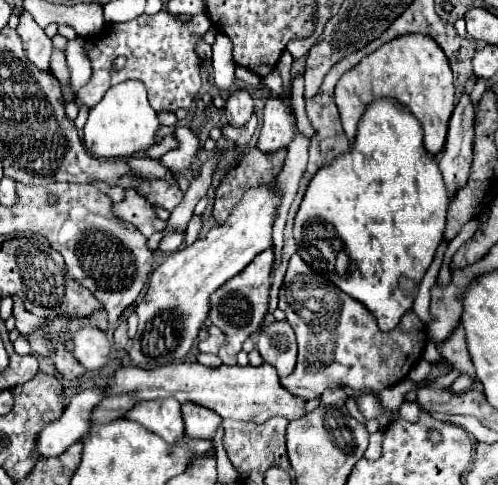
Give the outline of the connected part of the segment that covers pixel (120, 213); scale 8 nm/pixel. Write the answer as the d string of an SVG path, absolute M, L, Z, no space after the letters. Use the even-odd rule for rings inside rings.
M126 189L126 199L122 203L114 203L114 215L136 225L144 237L150 237L156 229L166 229L166 221L156 217L152 203L142 199L134 189Z

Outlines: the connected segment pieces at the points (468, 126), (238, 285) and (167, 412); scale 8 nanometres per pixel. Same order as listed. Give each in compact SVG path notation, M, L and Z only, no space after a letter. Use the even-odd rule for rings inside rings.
M462 93L450 119L446 147L438 157L438 165L450 199L468 183L474 151L474 115L476 107L470 101L470 95Z
M274 249L270 251L262 251L262 255L256 255L254 263L250 263L244 271L240 271L236 275L236 279L228 279L228 283L224 283L222 287L218 287L218 291L214 291L214 295L210 297L210 321L212 325L216 325L218 329L224 331L226 335L226 343L222 345L218 357L226 363L226 365L234 365L236 363L236 355L242 349L242 343L260 329L266 313L268 313L268 293L270 293L270 271L272 271L272 263L274 263Z
M174 399L142 401L132 411L126 413L126 419L144 425L146 429L160 435L168 443L174 443L178 437L184 435L180 403Z

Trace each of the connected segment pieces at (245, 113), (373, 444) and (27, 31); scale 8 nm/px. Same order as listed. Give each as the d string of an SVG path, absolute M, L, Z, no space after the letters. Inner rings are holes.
M236 89L228 95L228 101L224 105L224 113L228 117L228 123L234 127L242 127L254 113L254 99L246 89Z
M378 431L378 433L372 433L372 435L370 435L370 445L368 445L366 455L364 455L366 459L374 461L374 459L380 459L380 457L382 457L382 439L384 439L382 431Z
M28 11L22 13L20 25L18 25L18 35L22 39L26 59L34 63L40 71L50 71L50 51L52 51L52 41L46 37L46 33L36 25L32 15Z

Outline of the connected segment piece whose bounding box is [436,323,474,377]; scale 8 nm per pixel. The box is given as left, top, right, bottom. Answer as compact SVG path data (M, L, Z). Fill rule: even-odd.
M462 323L450 333L450 337L442 343L436 345L442 359L444 361L450 361L454 369L474 377L474 365L472 365L472 359L468 355L468 347L466 347L466 335L464 335L464 327Z

